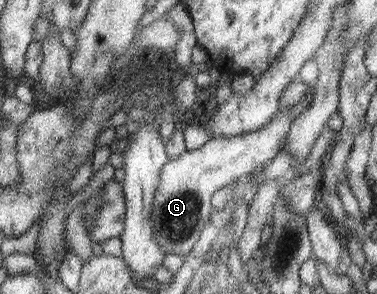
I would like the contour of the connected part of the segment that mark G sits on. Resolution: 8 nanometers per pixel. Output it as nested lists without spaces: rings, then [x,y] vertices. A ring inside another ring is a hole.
[[[282,106],[277,114],[262,129],[254,133],[240,134],[227,138],[212,138],[206,145],[196,151],[185,151],[176,159],[171,159],[165,166],[161,175],[160,185],[158,186],[155,199],[155,212],[153,213],[154,231],[157,233],[161,248],[166,253],[176,253],[186,257],[196,242],[201,238],[200,234],[204,231],[206,223],[211,220],[213,195],[225,186],[230,186],[240,177],[245,177],[248,173],[270,165],[273,159],[282,151],[283,141],[289,135],[293,121],[295,120],[288,113],[292,111],[292,106]]]

